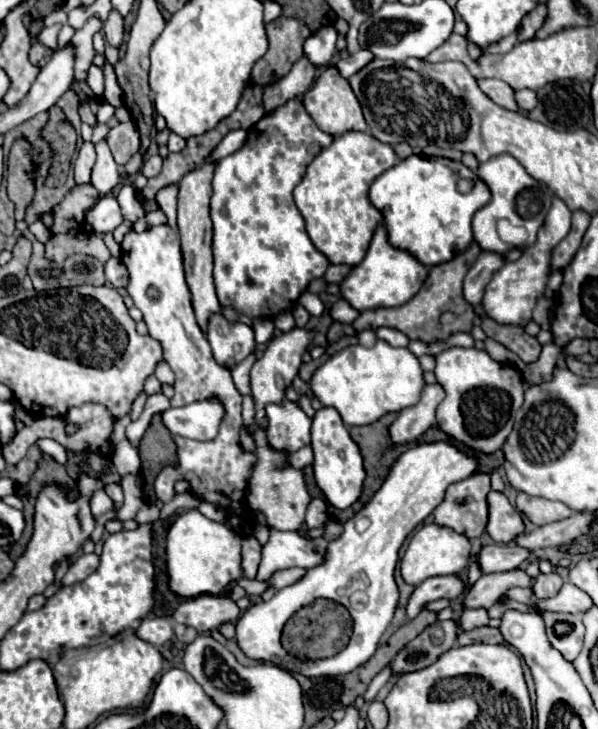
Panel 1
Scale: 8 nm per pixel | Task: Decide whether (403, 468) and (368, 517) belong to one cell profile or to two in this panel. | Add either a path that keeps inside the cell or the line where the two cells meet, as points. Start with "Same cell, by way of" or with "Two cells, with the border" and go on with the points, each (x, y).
Same cell, by way of (381, 512)

